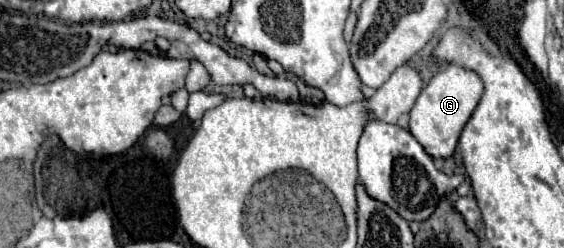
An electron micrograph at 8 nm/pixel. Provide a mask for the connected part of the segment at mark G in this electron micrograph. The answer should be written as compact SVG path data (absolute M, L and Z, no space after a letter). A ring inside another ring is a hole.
M455 65L445 67L421 89L421 95L409 113L409 133L421 143L427 155L449 159L457 149L459 135L471 117L471 111L475 111L479 103L479 95L483 95L483 81L479 75Z

